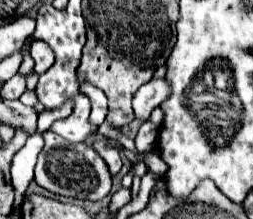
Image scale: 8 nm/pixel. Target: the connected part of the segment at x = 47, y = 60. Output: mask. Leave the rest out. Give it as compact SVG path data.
M33 41L31 43L31 57L35 61L35 73L39 73L39 75L45 73L55 61L51 47L47 43L43 43L43 41Z

